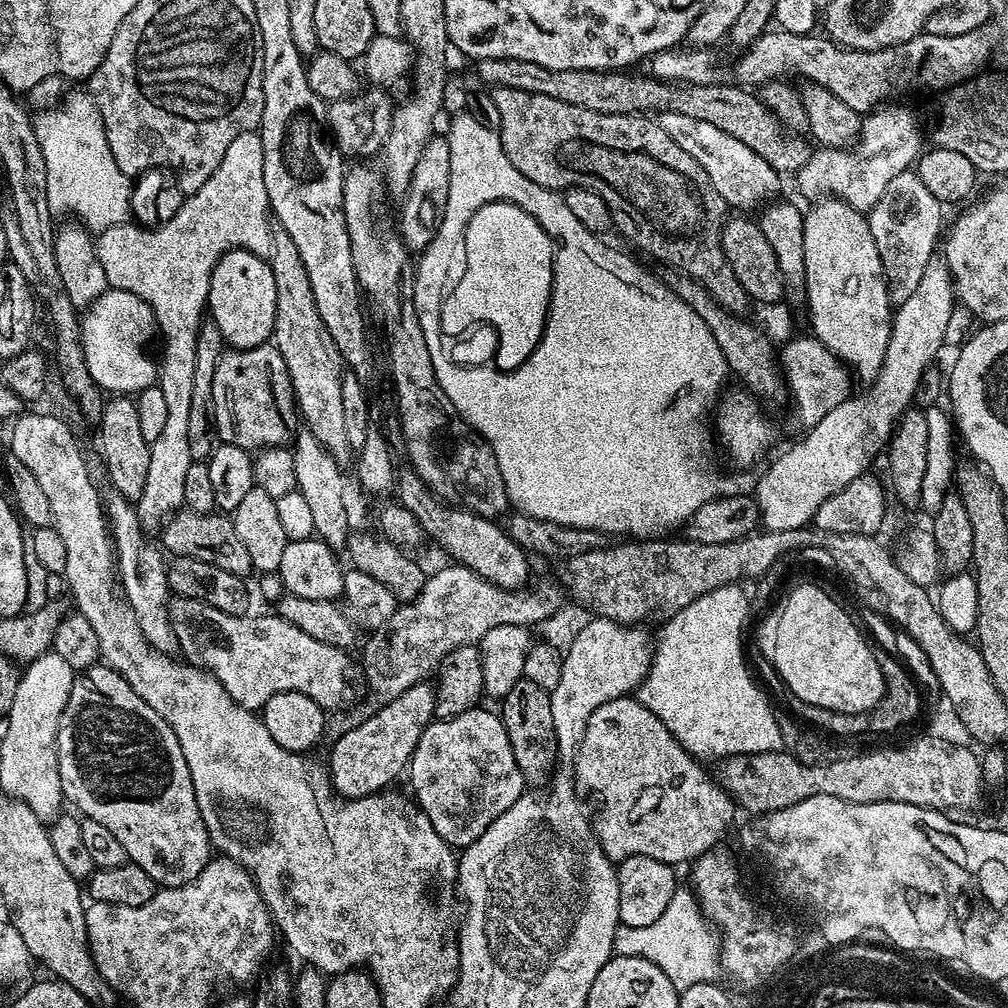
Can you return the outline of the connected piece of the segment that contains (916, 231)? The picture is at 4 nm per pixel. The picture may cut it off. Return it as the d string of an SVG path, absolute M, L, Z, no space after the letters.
M909 170L892 179L890 186L886 186L886 194L882 194L871 212L867 213L870 234L874 234L874 246L878 246L884 276L888 279L888 290L897 305L910 298L926 266L934 259L935 252L932 251L935 248L937 251L945 227L943 211L945 209L940 200L934 198L930 190L926 190L922 178L918 178L915 171Z

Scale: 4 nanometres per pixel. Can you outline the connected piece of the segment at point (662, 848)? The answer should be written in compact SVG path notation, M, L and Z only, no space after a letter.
M631 695L623 696L617 700L606 702L606 706L598 706L598 710L594 710L594 714L590 714L590 718L586 722L586 730L580 739L580 745L576 747L576 759L574 761L574 779L577 789L593 792L600 799L600 813L594 816L594 827L596 836L600 839L602 850L613 862L619 862L628 856L645 856L646 858L658 858L658 862L666 862L673 866L687 865L694 862L702 854L711 852L713 848L721 843L720 839L728 832L728 827L732 824L732 819L738 813L738 805L731 796L728 795L726 789L720 787L719 783L707 772L705 765L696 757L691 756L681 744L676 741L674 734L670 734L670 730L666 730L666 726L662 726L662 718L658 718L654 714L650 714L650 710L646 710L646 706L642 706L640 701Z

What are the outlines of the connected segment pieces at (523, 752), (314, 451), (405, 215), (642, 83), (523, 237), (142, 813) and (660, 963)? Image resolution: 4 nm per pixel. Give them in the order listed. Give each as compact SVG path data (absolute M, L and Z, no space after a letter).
M520 679L505 694L499 706L499 715L510 738L510 750L514 750L514 762L518 762L518 770L522 770L525 785L547 785L558 767L560 755L558 738L554 734L554 717L550 711L550 693L542 690L542 686L534 686L534 682Z
M307 434L297 435L292 448L296 491L306 498L314 517L316 536L333 548L344 550L348 547L348 500L344 497L344 476L341 465L325 450L314 437Z
M436 134L426 142L421 156L418 157L418 166L414 166L414 174L410 178L410 186L402 197L401 204L404 205L400 208L398 231L409 252L419 254L424 251L426 246L430 246L430 242L434 242L434 234L438 234L438 226L442 222L442 214L446 214L446 194L450 194L450 146L443 135Z
M482 59L478 62L478 68L480 80L484 83L481 85L485 87L545 94L546 97L558 98L559 101L582 106L583 109L593 110L594 113L637 115L670 112L701 119L702 122L709 122L710 126L715 126L750 146L750 150L765 158L766 162L770 162L770 166L781 174L799 172L812 153L811 143L805 137L785 129L784 124L760 100L759 95L732 82L685 85L656 80L646 74L634 76L634 73L622 70L554 71L536 62L525 62L521 59Z
M504 200L482 206L468 223L466 270L444 300L441 333L461 335L474 322L490 322L498 330L495 367L501 372L513 372L522 366L544 333L552 295L553 255L554 242L526 210Z
M97 662L77 675L58 722L56 757L65 801L72 803L81 817L102 822L102 826L122 842L129 861L142 866L156 885L181 888L202 874L214 849L194 798L194 782L190 778L190 766L186 766L186 757L182 755L182 746L178 746L171 726L134 694L134 686L130 686L120 672Z
M688 886L677 887L666 910L662 910L660 917L650 922L650 926L621 924L614 934L614 952L617 956L646 958L654 962L654 966L658 966L658 970L670 978L679 993L698 982L710 984L719 981L719 976L722 976L717 933L696 901L696 893Z

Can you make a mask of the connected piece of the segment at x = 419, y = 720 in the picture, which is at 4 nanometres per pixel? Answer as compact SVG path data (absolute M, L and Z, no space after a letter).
M423 680L390 703L381 705L362 723L339 733L332 744L332 753L326 759L333 793L346 800L357 800L385 791L391 785L388 783L398 779L407 769L418 746L418 738L422 738L422 730L432 723L435 710L435 687Z

